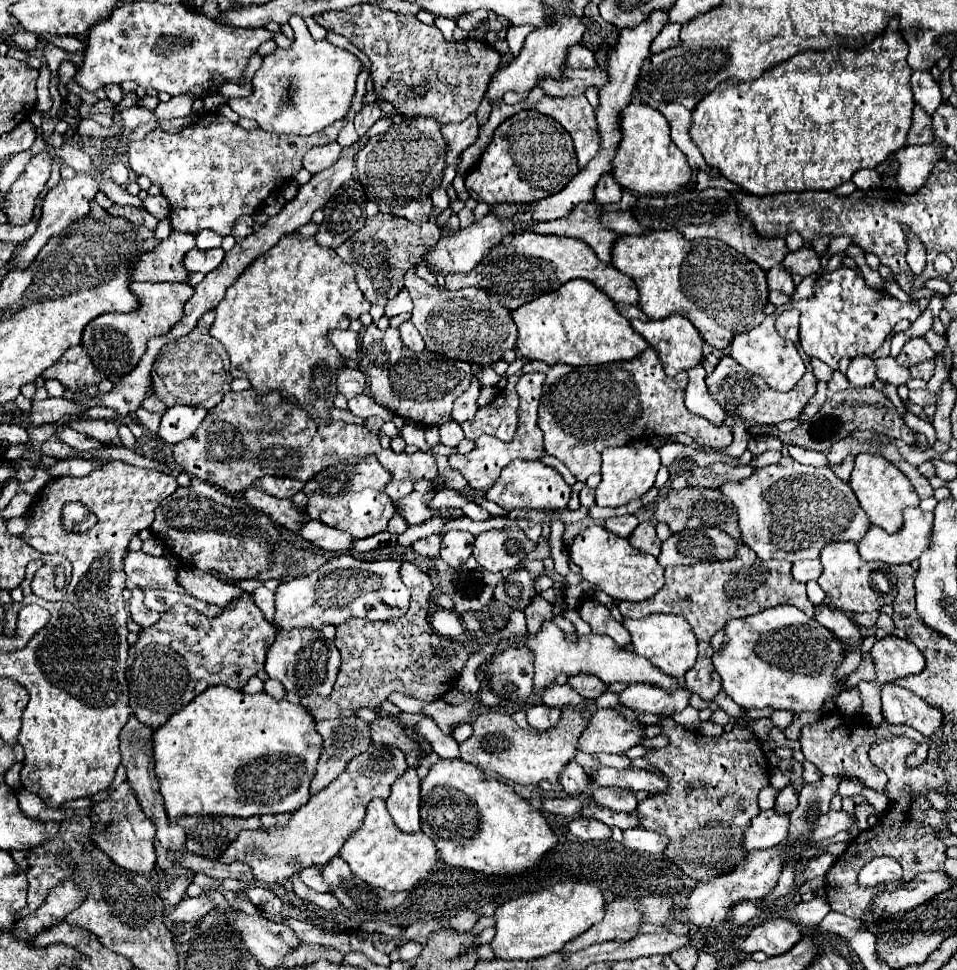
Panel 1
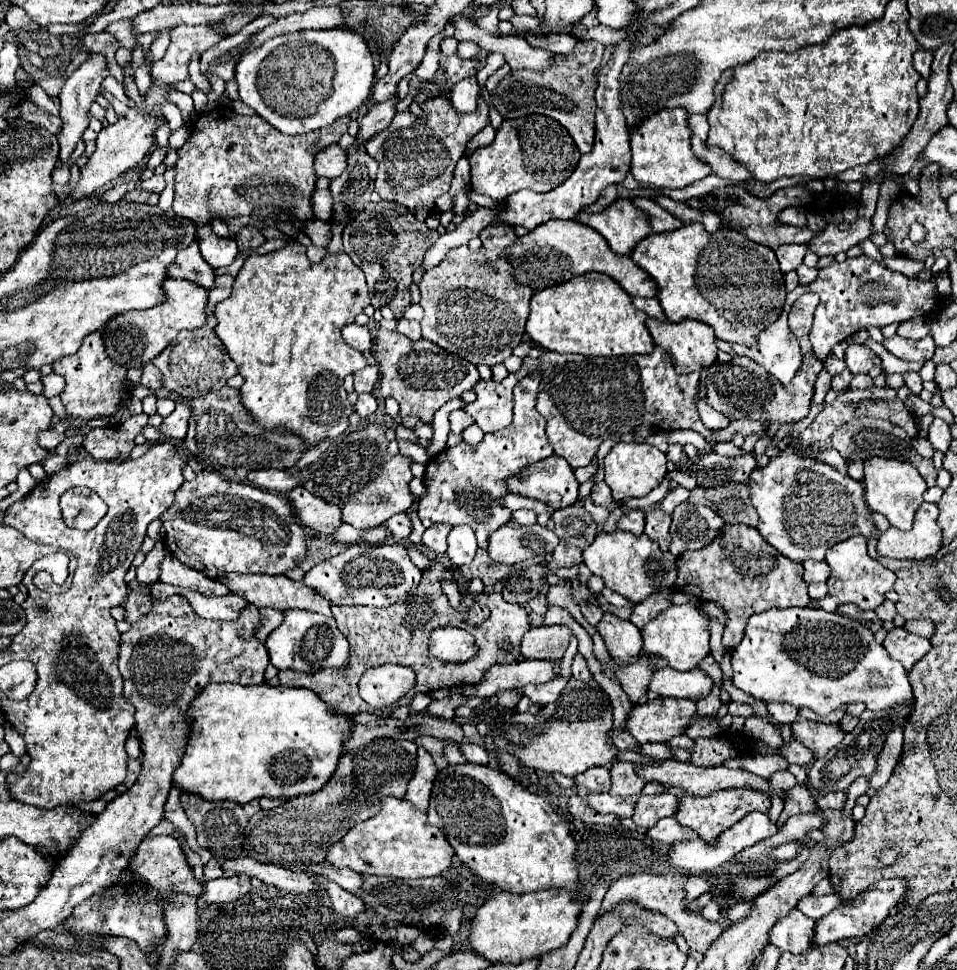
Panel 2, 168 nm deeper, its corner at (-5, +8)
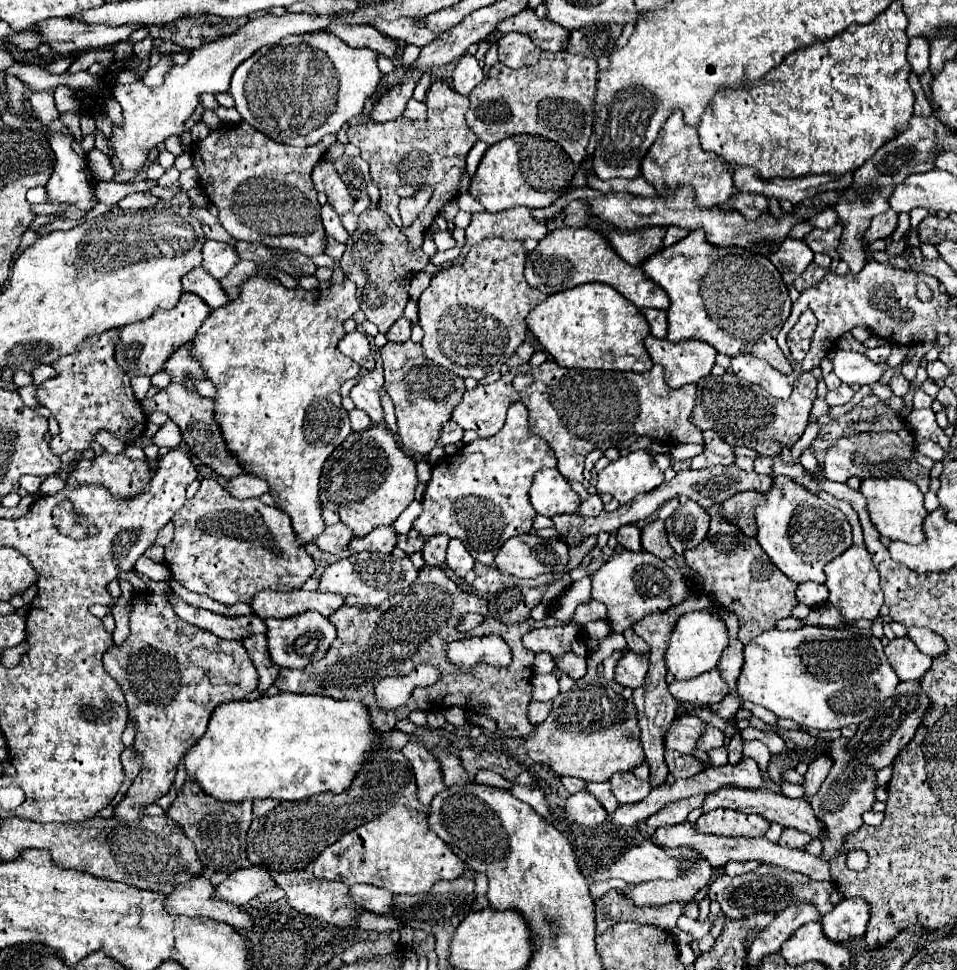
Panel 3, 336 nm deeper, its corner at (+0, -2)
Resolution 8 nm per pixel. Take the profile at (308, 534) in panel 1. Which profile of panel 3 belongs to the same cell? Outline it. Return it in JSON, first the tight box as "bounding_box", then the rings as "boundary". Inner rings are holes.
{"bounding_box":[349,526,395,552],"boundary":[[[379,526],[365,538],[353,538],[349,550],[353,552],[391,552],[395,548],[395,528]]]}

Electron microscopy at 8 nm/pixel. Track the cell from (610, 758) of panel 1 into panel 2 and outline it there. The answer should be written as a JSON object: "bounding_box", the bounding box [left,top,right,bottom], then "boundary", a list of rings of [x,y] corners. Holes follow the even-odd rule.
{"bounding_box":[640,744,672,760],"boundary":[[[642,744],[640,752],[646,756],[652,756],[654,760],[672,760],[672,750],[668,748],[668,744]]]}

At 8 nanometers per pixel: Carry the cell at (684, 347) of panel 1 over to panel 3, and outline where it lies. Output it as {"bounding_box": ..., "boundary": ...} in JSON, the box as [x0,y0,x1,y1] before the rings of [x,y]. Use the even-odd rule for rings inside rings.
{"bounding_box":[645,336,715,388],"boundary":[[[655,336],[645,338],[645,348],[655,364],[665,368],[665,382],[671,388],[681,388],[685,384],[697,384],[715,366],[715,350],[703,340],[683,340],[669,342]]]}

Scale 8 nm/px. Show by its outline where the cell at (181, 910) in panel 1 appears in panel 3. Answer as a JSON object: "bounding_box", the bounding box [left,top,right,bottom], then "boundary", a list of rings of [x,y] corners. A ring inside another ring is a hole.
{"bounding_box":[215,866,275,906],"boundary":[[[251,866],[245,870],[233,872],[215,888],[215,898],[231,902],[235,906],[245,906],[259,892],[271,890],[275,882],[269,878],[267,870],[261,866]]]}

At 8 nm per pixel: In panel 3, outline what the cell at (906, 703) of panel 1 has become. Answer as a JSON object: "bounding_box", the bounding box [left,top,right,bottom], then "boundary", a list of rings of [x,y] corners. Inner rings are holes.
{"bounding_box":[737,626,899,730],"boundary":[[[803,626],[797,630],[781,632],[771,628],[761,636],[755,636],[745,646],[745,662],[737,678],[737,694],[743,700],[761,704],[779,718],[791,718],[797,724],[815,730],[833,730],[847,724],[859,724],[877,712],[877,702],[893,696],[899,684],[897,674],[889,666],[881,642],[865,632],[849,632],[821,626]]]}

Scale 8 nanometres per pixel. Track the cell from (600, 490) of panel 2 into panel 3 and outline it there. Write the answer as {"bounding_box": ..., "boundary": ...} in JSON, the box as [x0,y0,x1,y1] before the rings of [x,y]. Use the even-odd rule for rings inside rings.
{"bounding_box":[579,494,603,516],"boundary":[[[599,494],[589,496],[587,500],[583,500],[583,502],[581,502],[579,512],[581,512],[581,514],[585,514],[585,516],[599,516],[599,514],[603,512],[603,502],[601,502]]]}

